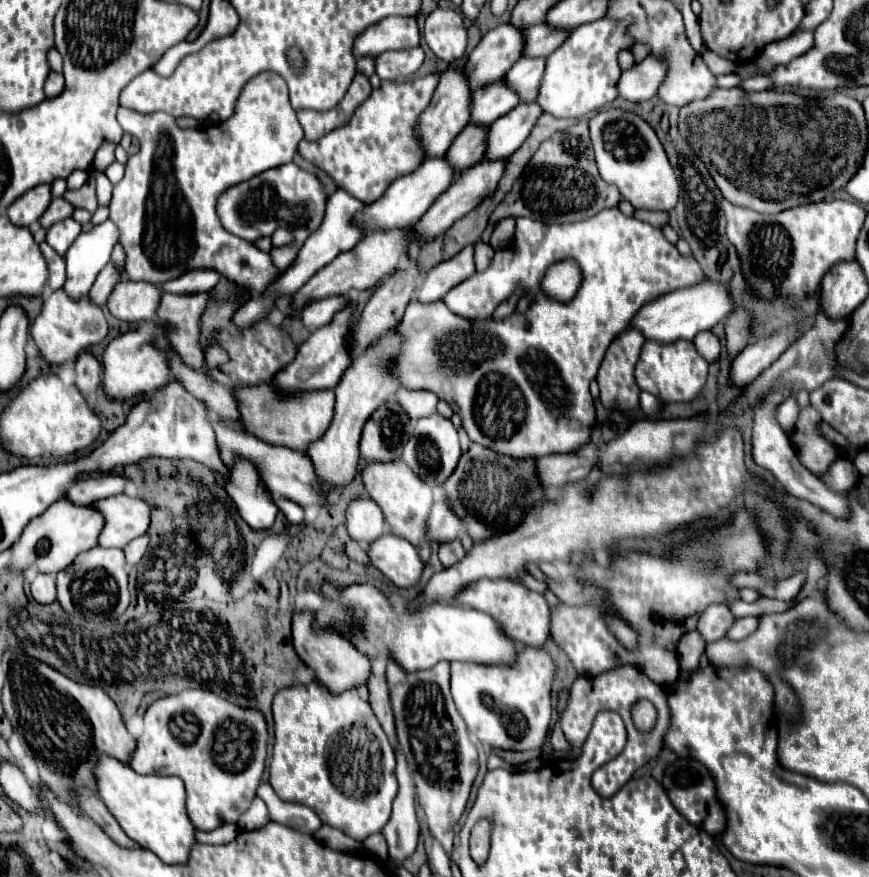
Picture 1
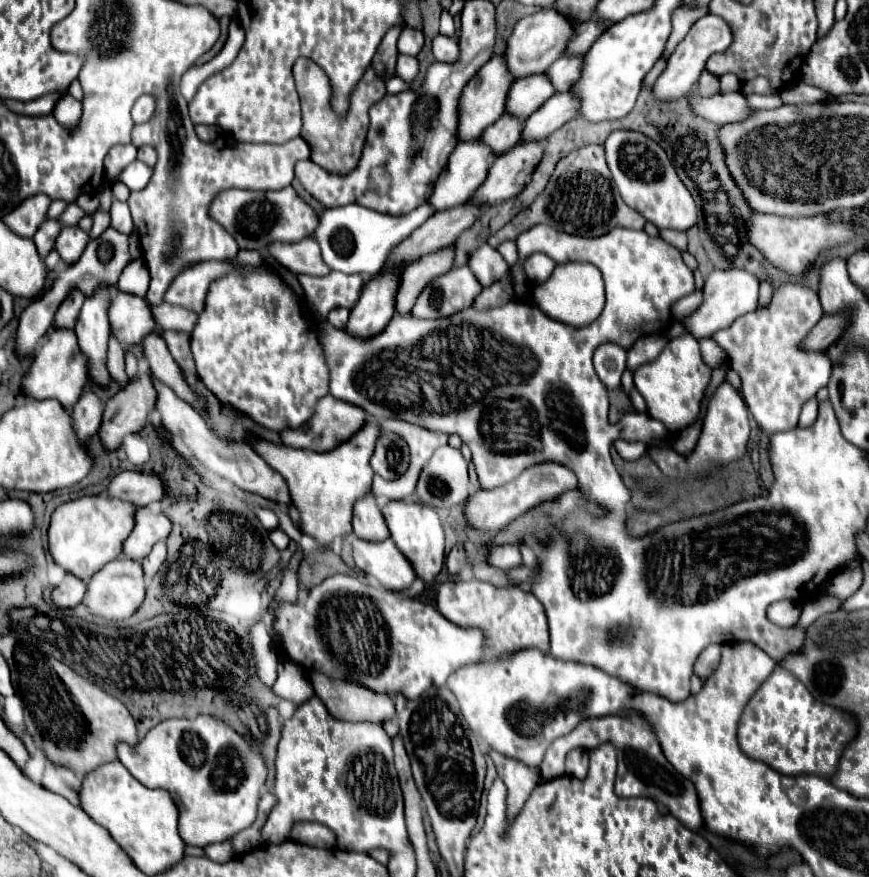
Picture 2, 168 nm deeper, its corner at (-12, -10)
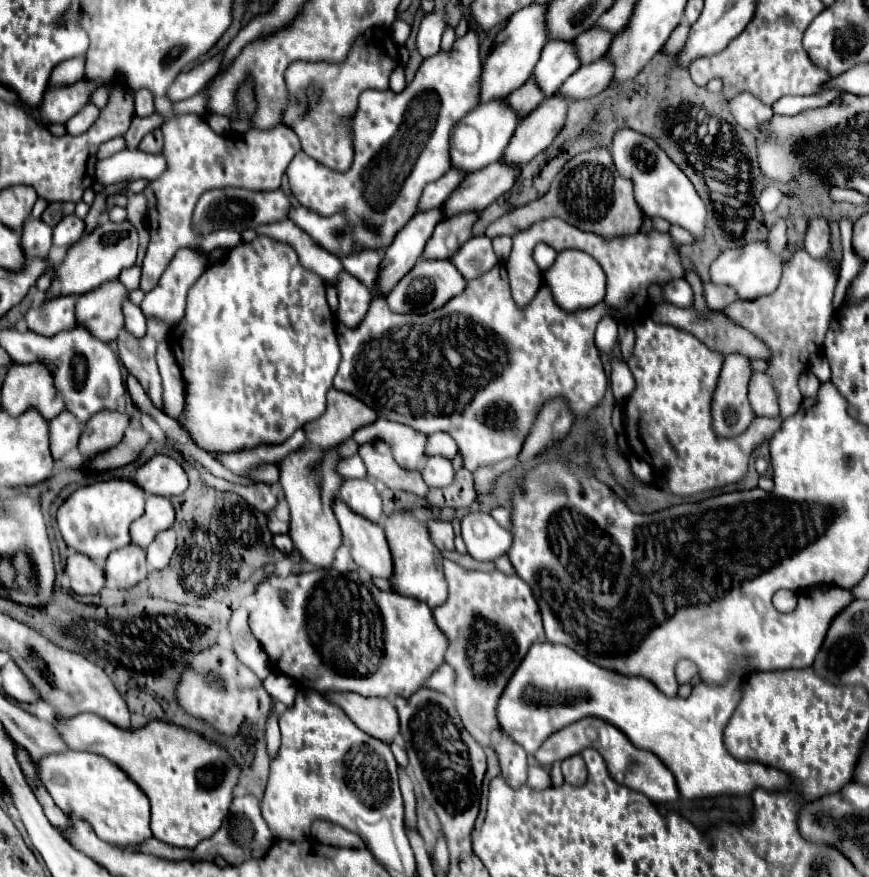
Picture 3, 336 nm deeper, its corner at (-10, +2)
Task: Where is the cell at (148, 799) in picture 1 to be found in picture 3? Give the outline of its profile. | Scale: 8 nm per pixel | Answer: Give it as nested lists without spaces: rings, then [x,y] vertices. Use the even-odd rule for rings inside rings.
[[[74,750],[48,754],[32,762],[36,764],[40,784],[48,790],[56,806],[66,816],[88,822],[100,840],[120,848],[132,848],[152,838],[148,798],[116,764],[102,756]]]

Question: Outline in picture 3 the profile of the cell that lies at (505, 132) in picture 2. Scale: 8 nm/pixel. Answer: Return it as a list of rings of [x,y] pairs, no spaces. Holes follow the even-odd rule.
[[[530,78],[526,84],[522,84],[518,90],[514,90],[506,100],[508,100],[508,104],[512,104],[512,108],[516,108],[520,112],[520,116],[526,116],[544,100],[544,94],[540,92],[536,80]]]

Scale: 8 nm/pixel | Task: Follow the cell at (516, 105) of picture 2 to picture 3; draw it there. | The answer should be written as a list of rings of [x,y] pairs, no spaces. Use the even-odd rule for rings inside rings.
[[[554,40],[548,42],[548,46],[542,50],[540,62],[534,68],[534,78],[544,96],[550,98],[552,94],[556,94],[556,88],[560,88],[560,84],[564,84],[564,80],[572,76],[572,72],[576,72],[576,68],[580,66],[582,64],[576,56],[574,42]]]

